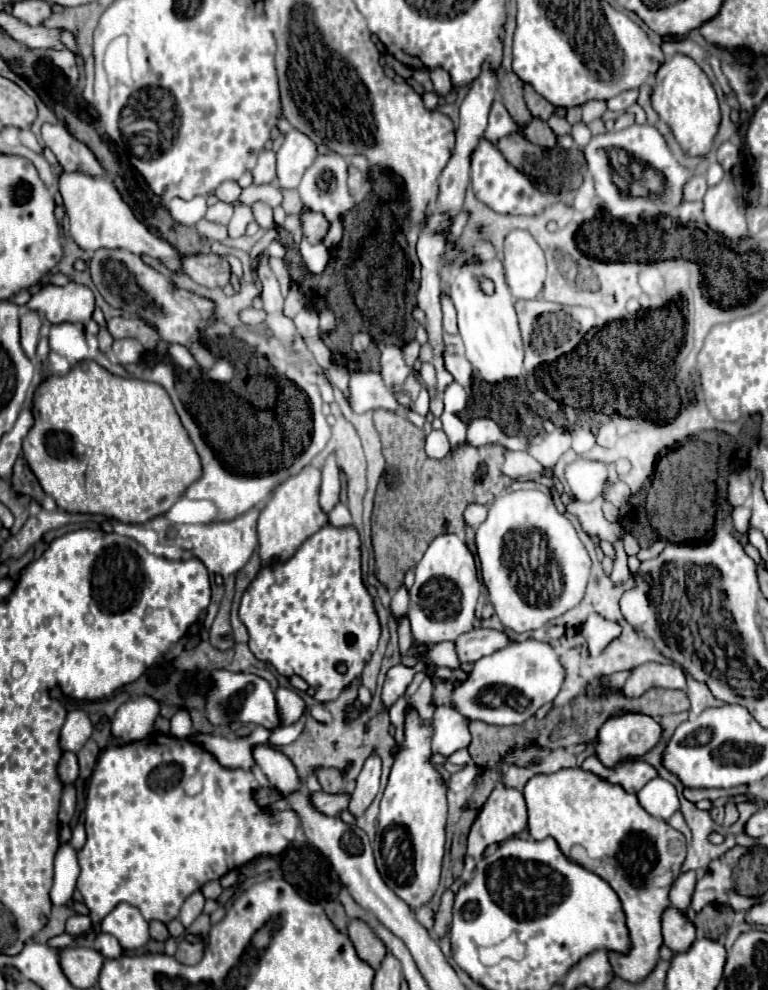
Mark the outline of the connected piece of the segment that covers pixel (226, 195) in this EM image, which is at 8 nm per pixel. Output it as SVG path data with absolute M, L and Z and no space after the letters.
M223 182L217 190L215 190L215 196L221 200L221 202L227 202L227 204L233 204L237 202L241 194L241 188L237 182Z

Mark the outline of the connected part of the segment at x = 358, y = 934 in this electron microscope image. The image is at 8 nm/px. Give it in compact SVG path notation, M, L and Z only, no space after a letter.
M351 920L347 926L347 936L355 946L359 958L367 962L373 970L377 970L387 952L383 942L377 938L377 934L363 920Z

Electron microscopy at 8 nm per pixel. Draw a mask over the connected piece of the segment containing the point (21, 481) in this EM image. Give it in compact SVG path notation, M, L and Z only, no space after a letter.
M19 456L19 460L13 466L13 488L17 492L33 496L37 502L41 502L41 498L45 494L43 488L41 488L41 484L39 484L39 480L31 472L31 468L27 466L27 462L25 462L23 456Z

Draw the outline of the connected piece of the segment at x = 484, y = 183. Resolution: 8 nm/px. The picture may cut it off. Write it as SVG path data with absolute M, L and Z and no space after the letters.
M483 138L483 142L479 144L479 150L475 150L475 154L471 156L471 182L473 182L473 190L475 196L485 202L491 210L501 212L501 214L515 214L515 216L537 216L541 214L547 206L557 204L563 200L561 194L543 194L539 192L531 180L521 174L519 170L515 170L505 158L503 154L499 154L497 146L493 146L491 142L487 142Z

